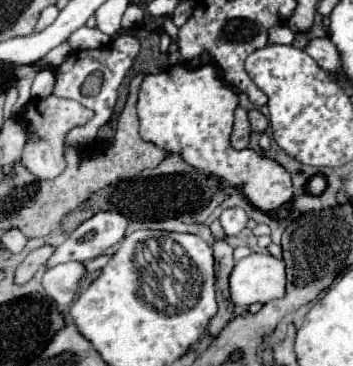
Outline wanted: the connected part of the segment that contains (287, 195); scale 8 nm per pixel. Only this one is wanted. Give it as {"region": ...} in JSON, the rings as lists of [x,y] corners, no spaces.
{"region":[[[208,63],[198,69],[172,65],[158,75],[144,77],[138,99],[140,137],[172,155],[180,153],[184,161],[208,175],[226,179],[238,187],[260,211],[278,209],[282,203],[292,199],[292,177],[276,161],[258,155],[252,149],[232,149],[228,139],[232,133],[236,107],[236,93],[222,83],[214,65]]]}

